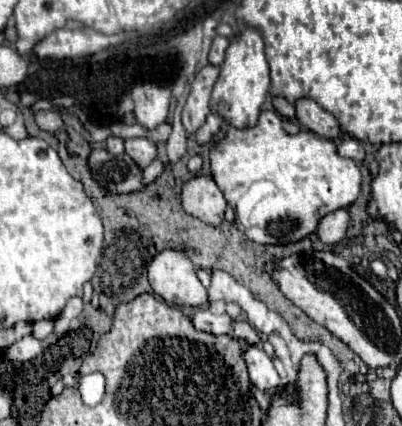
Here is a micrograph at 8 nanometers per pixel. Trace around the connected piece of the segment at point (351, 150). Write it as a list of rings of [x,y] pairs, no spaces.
[[[346,136],[346,138],[340,142],[338,152],[340,152],[342,156],[348,156],[348,158],[356,160],[356,162],[362,162],[362,160],[364,160],[364,156],[366,156],[366,152],[364,152],[362,144],[360,144],[358,140],[350,138],[350,136]]]

